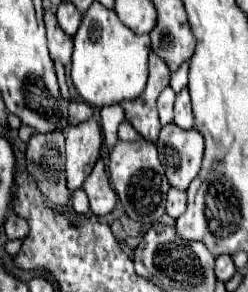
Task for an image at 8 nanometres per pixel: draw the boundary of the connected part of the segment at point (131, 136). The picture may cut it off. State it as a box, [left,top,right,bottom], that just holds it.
[118,120,143,141]

